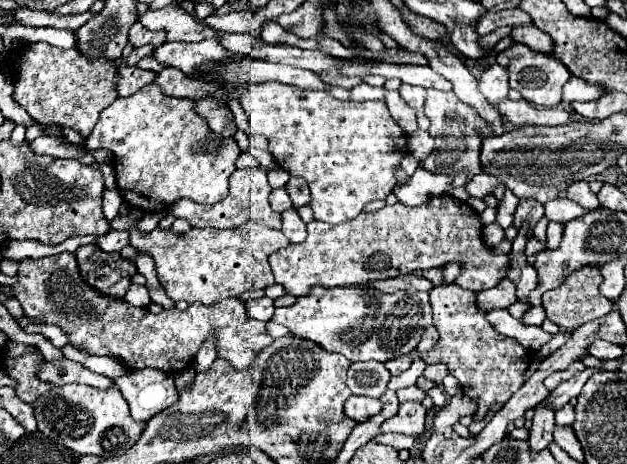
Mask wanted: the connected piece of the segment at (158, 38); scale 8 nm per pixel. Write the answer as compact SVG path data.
M134 23L130 27L130 35L128 37L130 37L130 43L134 47L142 47L142 45L158 47L158 45L162 45L166 41L166 33L162 33L162 31L148 31L148 29L142 27L142 23Z

